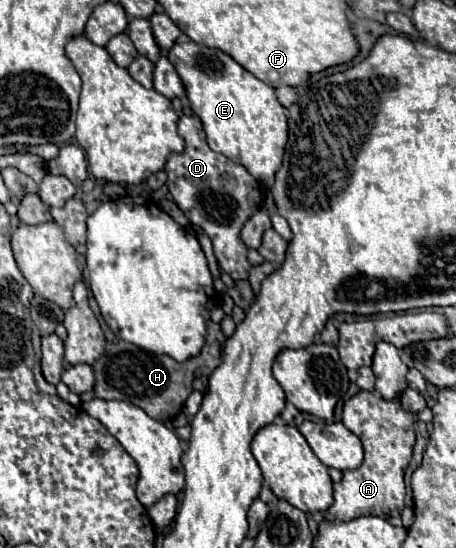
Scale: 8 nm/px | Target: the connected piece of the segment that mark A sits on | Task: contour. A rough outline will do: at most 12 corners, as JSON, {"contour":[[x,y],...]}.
{"contour":[[375,391],[343,405],[365,457],[343,471],[337,521],[399,517],[413,413]]}

